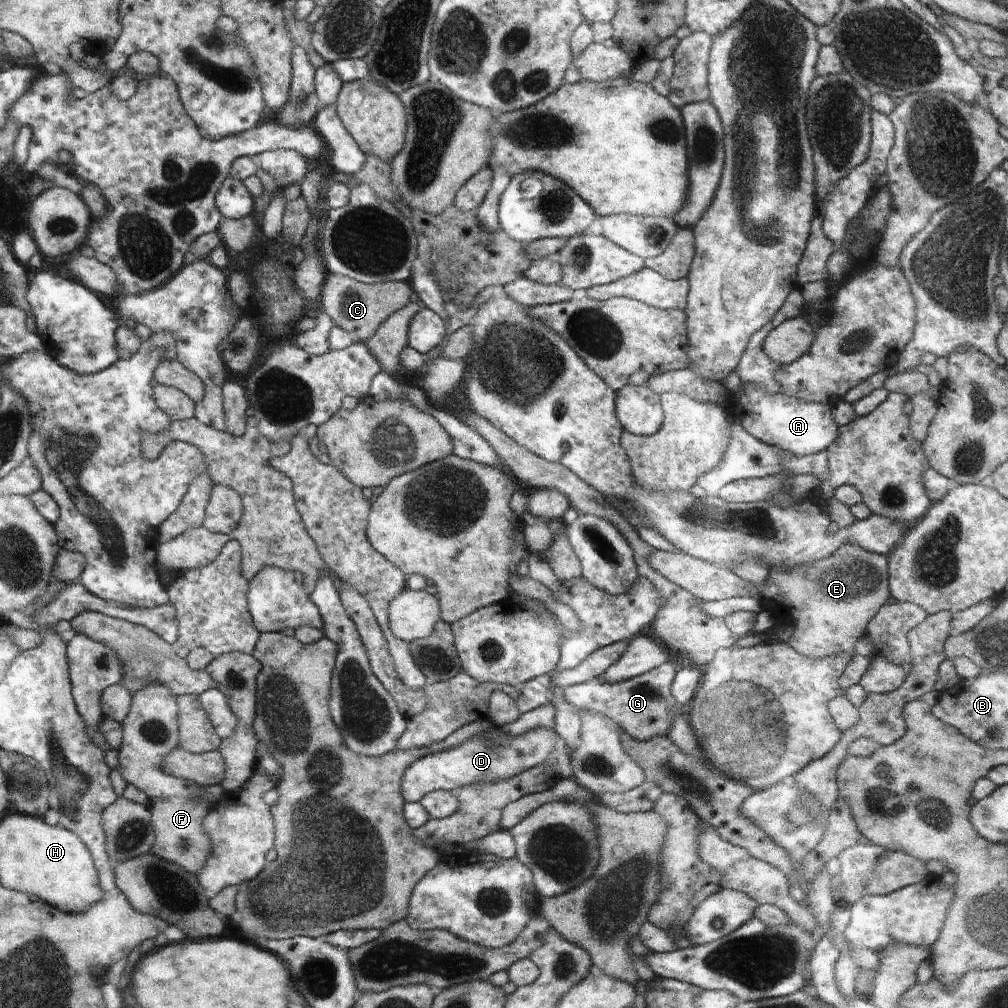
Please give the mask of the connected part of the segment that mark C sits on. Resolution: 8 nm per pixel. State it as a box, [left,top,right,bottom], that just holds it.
[320,273,416,343]

